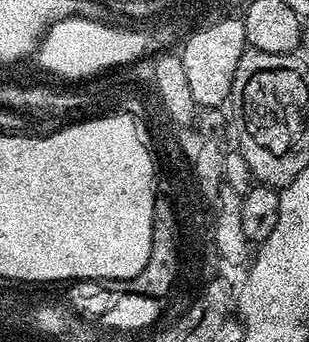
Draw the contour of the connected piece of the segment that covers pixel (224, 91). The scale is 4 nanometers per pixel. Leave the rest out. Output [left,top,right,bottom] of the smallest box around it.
[179,16,246,109]

